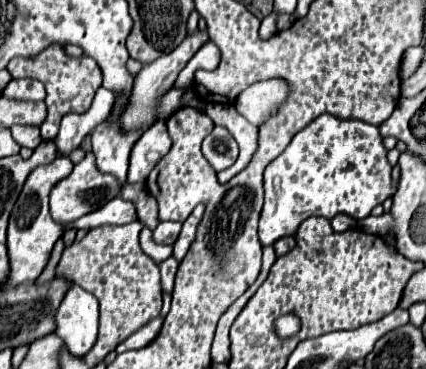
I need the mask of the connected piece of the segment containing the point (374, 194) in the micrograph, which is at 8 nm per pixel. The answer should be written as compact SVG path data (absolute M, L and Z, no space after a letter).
M321 114L313 124L303 128L287 146L287 150L265 168L265 204L259 218L259 240L263 246L275 244L283 236L293 236L297 226L309 216L333 218L335 214L347 214L355 220L367 218L377 204L383 204L397 190L391 178L391 164L385 158L383 138L377 126L349 118L341 120L331 114Z

